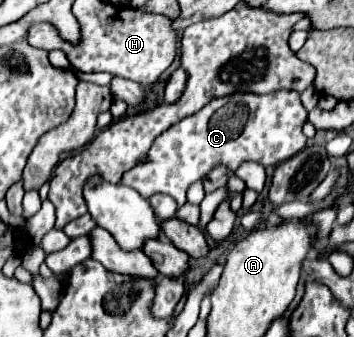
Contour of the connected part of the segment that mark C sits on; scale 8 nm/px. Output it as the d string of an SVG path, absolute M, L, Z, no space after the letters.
M278 89L266 95L230 93L230 97L216 97L194 115L184 117L158 135L148 151L148 161L132 167L122 177L122 183L138 189L138 193L146 199L154 193L166 193L178 203L178 207L182 207L186 203L188 187L194 181L204 179L218 163L230 167L232 171L242 161L256 161L268 167L302 151L306 145L306 137L302 133L306 117L308 111L300 101L300 93L288 89Z

